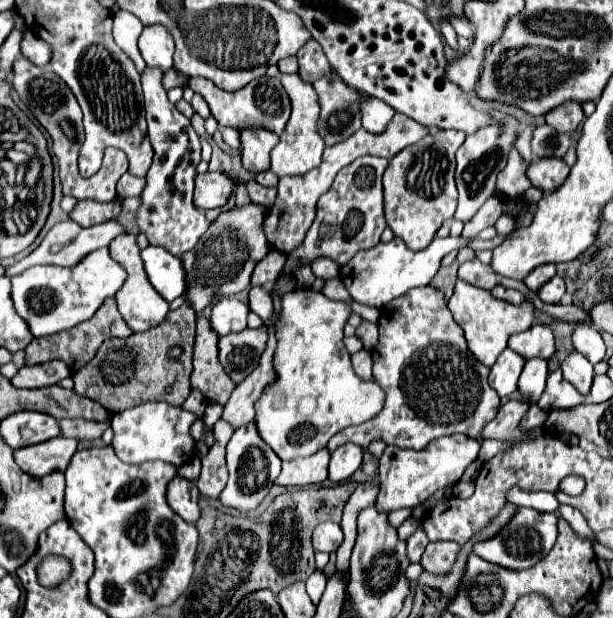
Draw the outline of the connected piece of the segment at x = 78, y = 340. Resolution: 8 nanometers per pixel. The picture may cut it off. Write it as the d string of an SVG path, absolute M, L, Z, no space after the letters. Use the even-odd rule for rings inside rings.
M108 297L108 301L104 301L104 305L100 305L100 309L94 313L92 319L88 319L68 331L60 331L60 333L48 335L48 337L34 339L26 347L26 365L38 365L38 363L46 363L52 359L60 359L60 361L68 363L70 369L80 369L96 355L102 341L106 341L108 337L128 337L130 333L132 333L130 327L124 323L120 313L116 311L116 301L112 297ZM108 319L110 319L110 333L108 333ZM38 353L42 353L42 355L38 355Z

